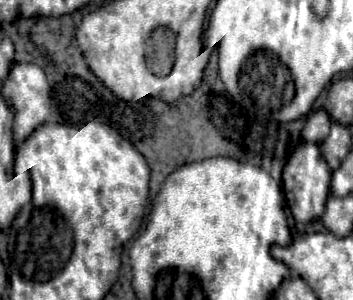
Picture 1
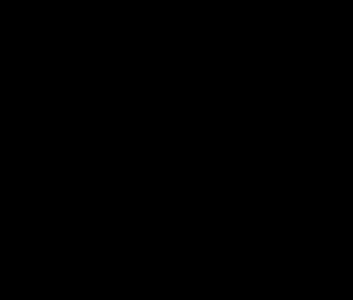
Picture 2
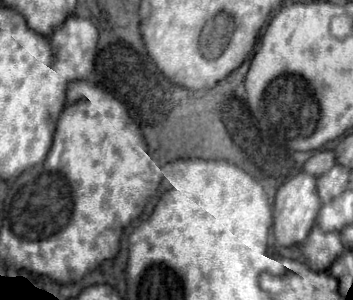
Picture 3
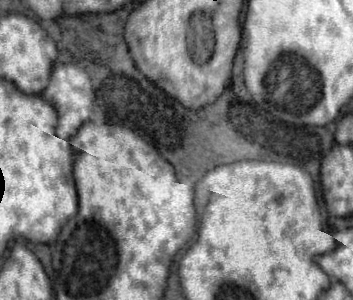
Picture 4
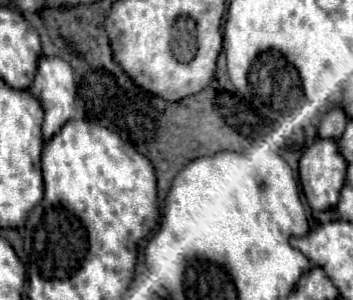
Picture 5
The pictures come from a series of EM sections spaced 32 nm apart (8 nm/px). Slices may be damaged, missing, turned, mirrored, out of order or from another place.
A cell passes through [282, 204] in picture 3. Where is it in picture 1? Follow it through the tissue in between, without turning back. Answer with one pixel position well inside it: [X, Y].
[306, 181]

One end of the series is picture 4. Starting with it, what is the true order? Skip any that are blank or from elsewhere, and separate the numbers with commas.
4, 5, 1, 3

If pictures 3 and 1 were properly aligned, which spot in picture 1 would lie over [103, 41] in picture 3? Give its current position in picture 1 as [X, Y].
[52, 79]

